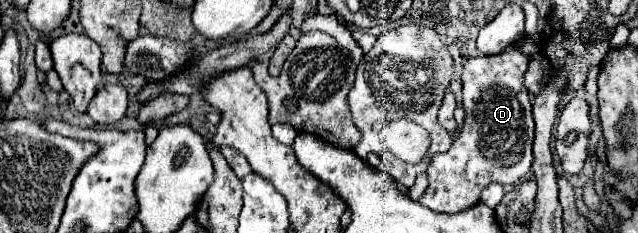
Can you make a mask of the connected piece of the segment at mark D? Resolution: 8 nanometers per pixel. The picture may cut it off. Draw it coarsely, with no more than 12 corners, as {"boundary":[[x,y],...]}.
{"boundary":[[519,38],[463,70],[465,120],[419,202],[457,214],[531,168]]}

